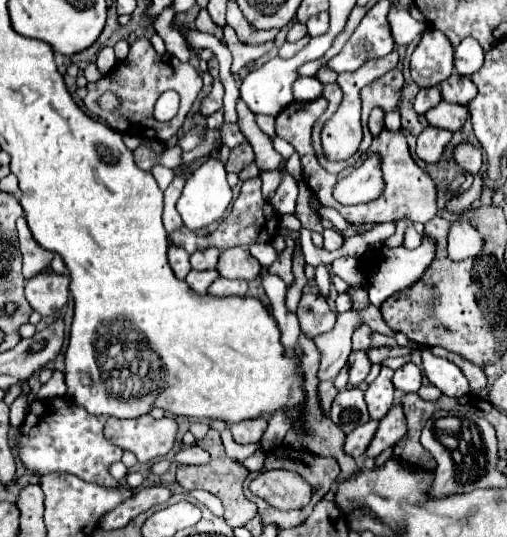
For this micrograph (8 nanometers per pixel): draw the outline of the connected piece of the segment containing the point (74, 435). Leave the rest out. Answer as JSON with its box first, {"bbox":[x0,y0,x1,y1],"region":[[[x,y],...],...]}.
{"bbox":[17,396,123,488],"region":[[[57,396],[35,400],[29,404],[29,412],[17,434],[17,450],[23,466],[35,474],[69,472],[85,482],[95,482],[105,488],[119,488],[119,480],[109,474],[109,466],[119,462],[123,450],[113,446],[103,436],[103,426],[107,416],[93,416],[83,406],[75,406],[71,398]]]}

